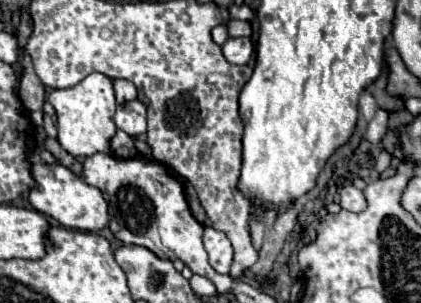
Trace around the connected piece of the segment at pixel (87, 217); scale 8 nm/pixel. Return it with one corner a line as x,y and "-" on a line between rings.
35,149
29,157
31,161
31,169
33,169
33,177
35,177
35,187
29,193
29,203
43,215
59,221
65,227
71,229
81,229
81,231
101,231
109,225
109,207
101,195
101,191
97,191
95,187
87,185
85,181
81,181
73,171
69,171
67,167
55,163
55,165
45,165
39,159
39,151

